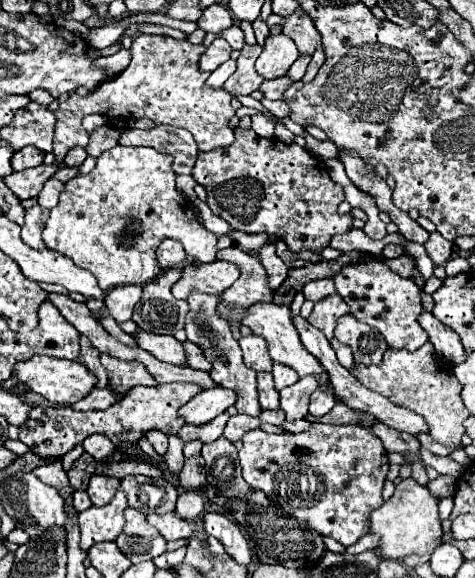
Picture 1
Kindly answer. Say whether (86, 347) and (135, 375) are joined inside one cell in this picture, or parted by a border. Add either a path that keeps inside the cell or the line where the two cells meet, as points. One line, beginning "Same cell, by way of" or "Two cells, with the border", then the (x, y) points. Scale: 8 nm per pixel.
Two cells, with the border (100, 354), (101, 363), (103, 364), (103, 367), (105, 367), (108, 373), (108, 386)

